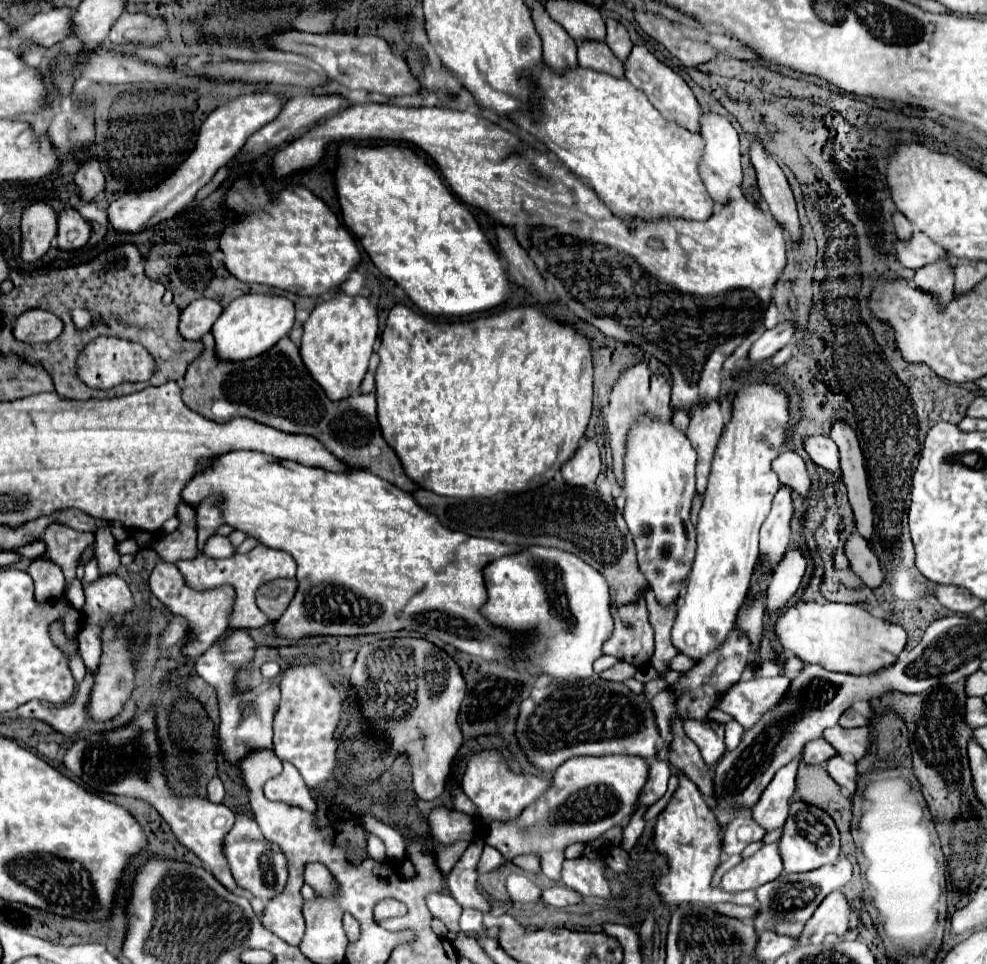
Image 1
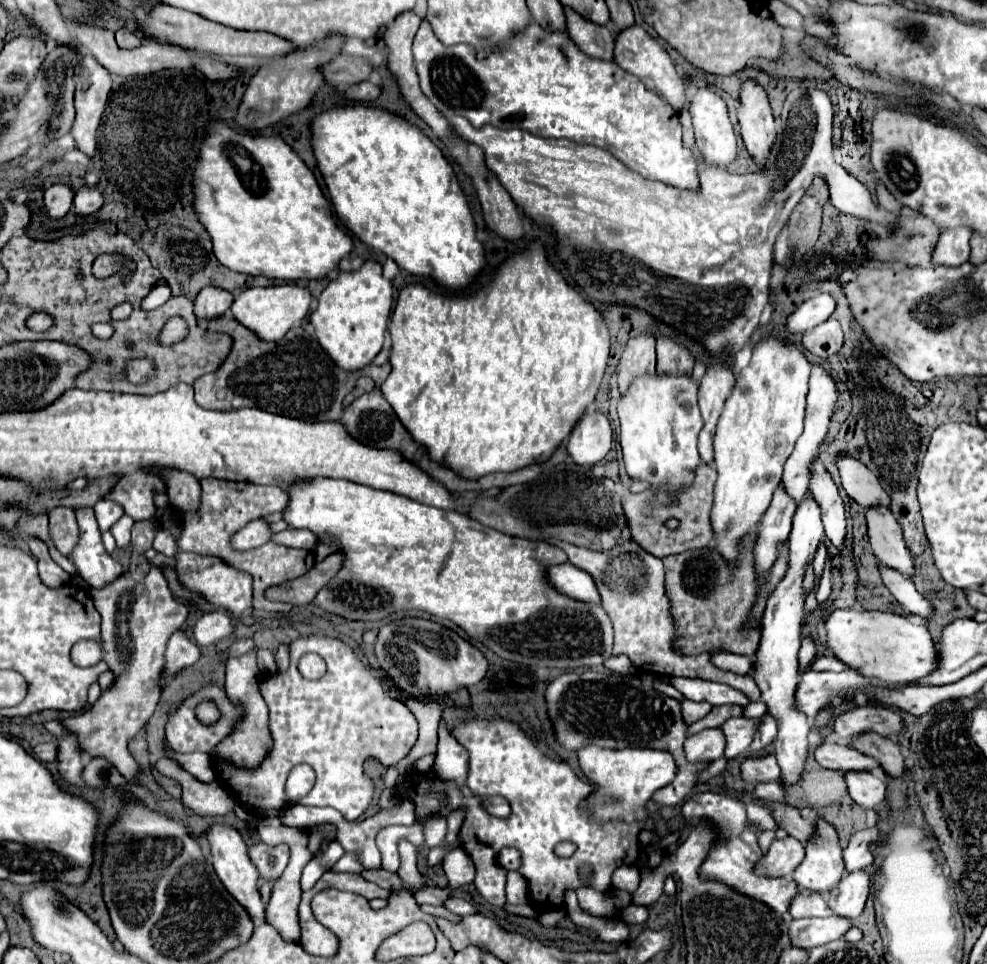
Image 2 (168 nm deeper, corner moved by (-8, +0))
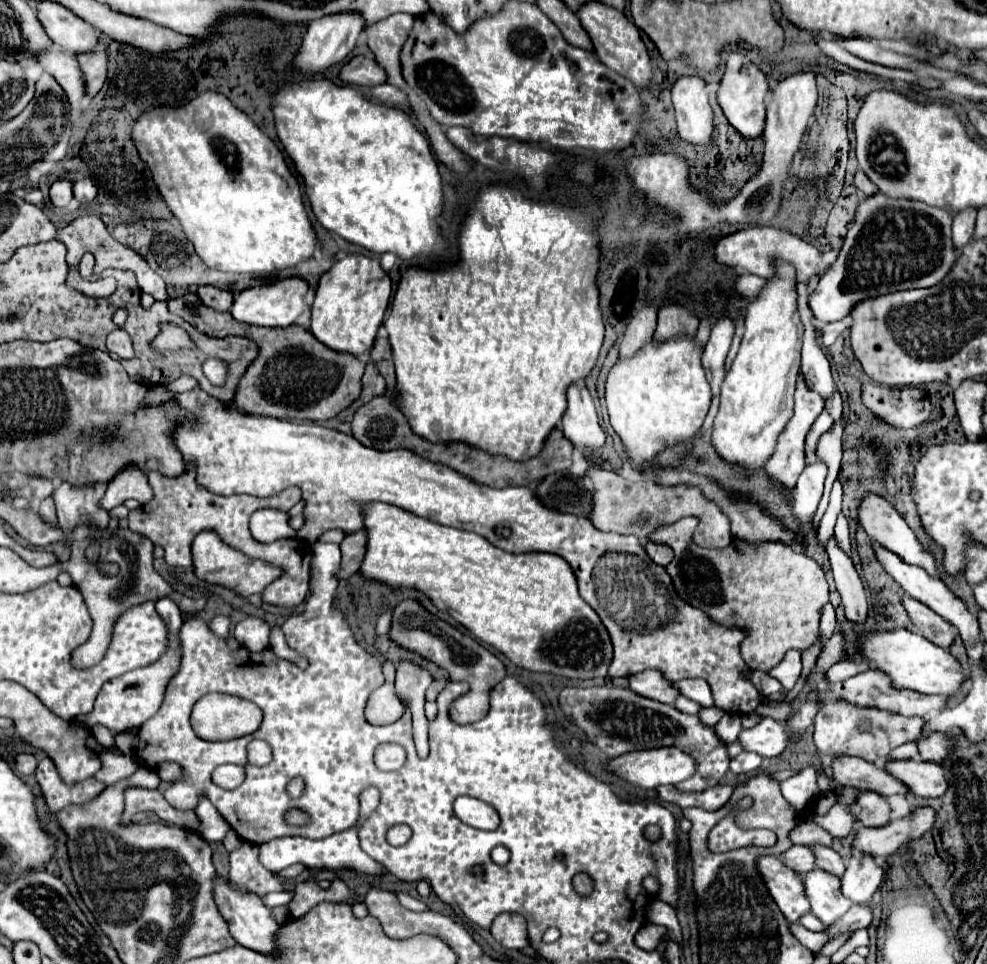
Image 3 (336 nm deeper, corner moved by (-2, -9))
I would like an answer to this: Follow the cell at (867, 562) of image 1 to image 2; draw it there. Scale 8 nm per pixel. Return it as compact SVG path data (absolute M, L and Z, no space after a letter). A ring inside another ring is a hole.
M880 566L880 574L882 574L882 580L884 584L888 586L888 590L892 592L892 596L904 606L910 610L910 614L914 616L920 616L920 618L926 618L930 620L934 616L934 606L928 598L924 598L916 586L912 584L910 578L906 576L900 576L900 572L892 570L892 568L886 568L886 566Z

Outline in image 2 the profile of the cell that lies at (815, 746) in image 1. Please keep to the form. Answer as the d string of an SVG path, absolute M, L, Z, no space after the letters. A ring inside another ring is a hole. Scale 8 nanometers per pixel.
M824 742L814 752L816 762L824 768L838 770L838 772L850 772L850 770L868 770L868 772L880 772L882 766L878 760L858 752L852 746L836 744L836 742Z

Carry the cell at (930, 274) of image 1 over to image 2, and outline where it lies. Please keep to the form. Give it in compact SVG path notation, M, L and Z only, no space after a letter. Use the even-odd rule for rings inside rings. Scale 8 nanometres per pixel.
M952 228L948 232L942 232L932 264L948 264L958 266L964 260L970 258L970 228Z

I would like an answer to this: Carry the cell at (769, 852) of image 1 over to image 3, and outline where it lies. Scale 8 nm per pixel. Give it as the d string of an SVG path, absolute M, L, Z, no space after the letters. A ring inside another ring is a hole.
M794 845L792 849L788 849L788 851L780 857L780 861L782 861L788 869L796 871L798 875L804 875L804 873L808 873L810 869L816 867L816 865L814 865L814 857L812 857L812 851L810 851L808 847L802 847L802 845Z

